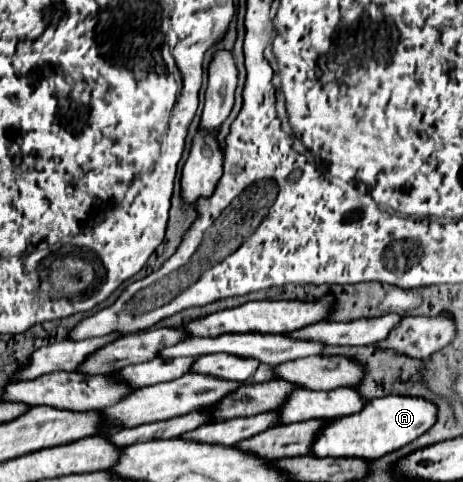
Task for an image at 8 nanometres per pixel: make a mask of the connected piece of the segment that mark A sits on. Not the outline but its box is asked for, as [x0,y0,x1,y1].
[312,396,438,460]

